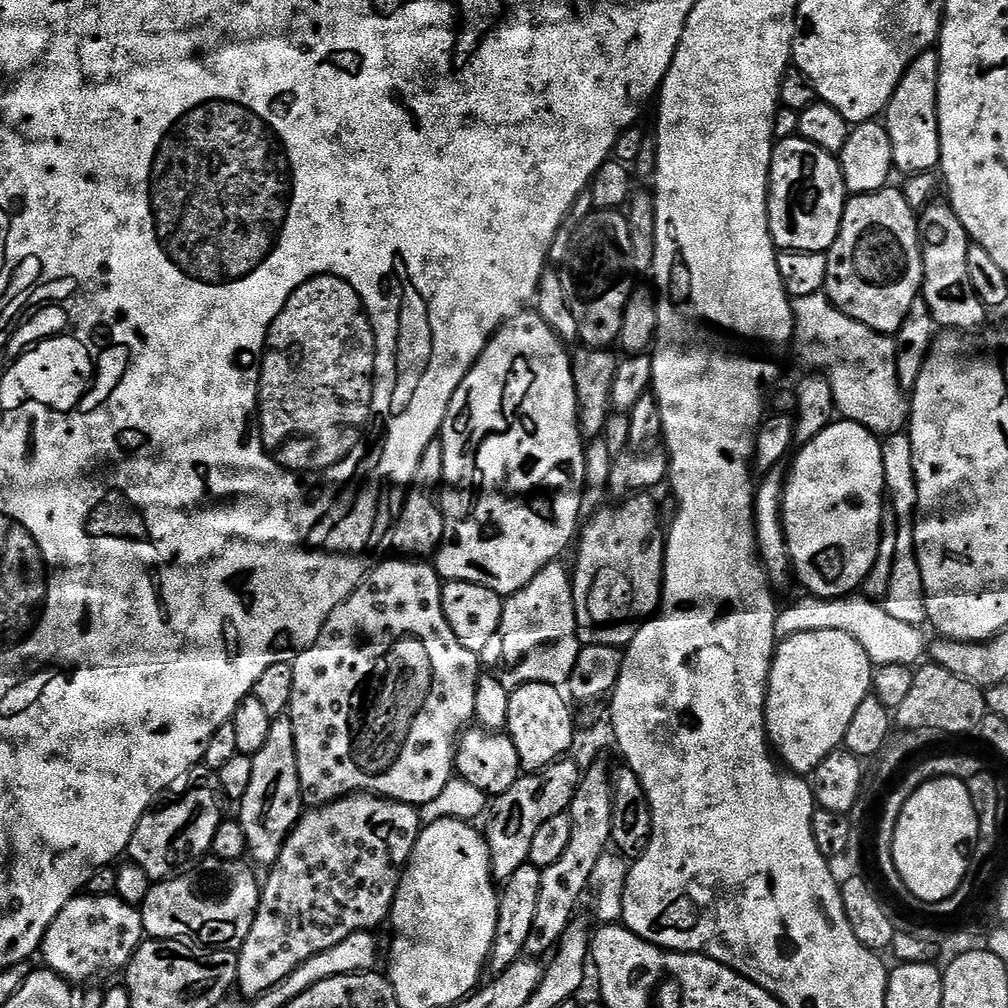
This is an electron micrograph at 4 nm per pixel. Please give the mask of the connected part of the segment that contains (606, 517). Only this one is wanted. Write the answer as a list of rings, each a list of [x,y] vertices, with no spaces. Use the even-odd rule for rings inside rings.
[[[633,494],[617,504],[617,508],[604,506],[593,511],[575,545],[576,565],[571,565],[570,575],[581,645],[628,645],[641,624],[655,616],[662,603],[666,536],[655,499],[648,494]]]

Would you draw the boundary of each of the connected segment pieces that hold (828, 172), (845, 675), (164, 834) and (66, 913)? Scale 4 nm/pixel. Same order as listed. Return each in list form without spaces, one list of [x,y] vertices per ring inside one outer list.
[[[799,134],[775,141],[768,171],[768,225],[777,249],[785,252],[822,252],[834,246],[842,226],[842,214],[850,193],[844,185],[839,159],[826,150],[818,150],[814,142],[806,142]]]
[[[814,630],[783,637],[777,643],[764,717],[768,742],[783,767],[811,774],[822,758],[843,745],[858,706],[871,693],[873,671],[866,650],[842,630]]]
[[[208,774],[204,784],[182,793],[173,804],[168,804],[165,808],[149,808],[130,838],[127,859],[137,864],[153,882],[169,879],[177,875],[178,870],[187,869],[205,859],[212,851],[214,834],[218,834],[222,819],[222,793],[219,787],[219,775]]]
[[[81,894],[71,900],[50,922],[40,944],[39,955],[44,956],[47,971],[57,972],[73,986],[84,984],[103,972],[127,969],[138,946],[144,943],[146,933],[139,907],[119,895],[90,896]]]

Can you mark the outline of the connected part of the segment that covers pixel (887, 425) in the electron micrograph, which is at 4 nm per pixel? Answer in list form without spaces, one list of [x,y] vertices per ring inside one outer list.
[[[819,292],[806,298],[793,299],[792,317],[794,330],[791,347],[794,352],[796,348],[797,358],[808,367],[808,370],[819,370],[826,377],[837,413],[845,420],[858,422],[858,426],[870,430],[877,438],[905,431],[910,419],[910,400],[896,377],[895,339],[891,335],[876,332],[870,326],[862,326],[862,322],[854,322],[854,318],[842,314],[842,310],[834,307],[827,295]]]

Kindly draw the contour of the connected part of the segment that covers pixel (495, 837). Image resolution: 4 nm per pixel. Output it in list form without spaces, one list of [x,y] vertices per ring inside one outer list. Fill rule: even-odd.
[[[572,758],[557,760],[541,772],[521,775],[520,779],[514,782],[514,786],[510,786],[510,790],[491,801],[486,839],[490,850],[492,875],[497,881],[508,880],[510,874],[518,870],[518,866],[528,863],[530,842],[534,842],[534,833],[537,832],[538,826],[542,826],[542,822],[550,822],[550,818],[567,813],[580,785],[581,775],[581,765],[576,765]]]

